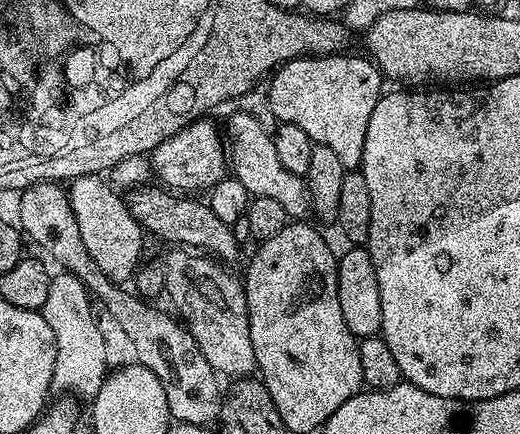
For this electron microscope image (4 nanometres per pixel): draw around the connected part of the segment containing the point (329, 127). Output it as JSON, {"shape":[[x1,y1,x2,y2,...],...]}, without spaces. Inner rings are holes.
{"shape":[[345,56,297,57,285,62,268,78,269,109,278,122,300,127,314,143,331,147,346,171,357,171,363,159,363,143,367,143,371,111,383,96,383,74,364,56]]}

